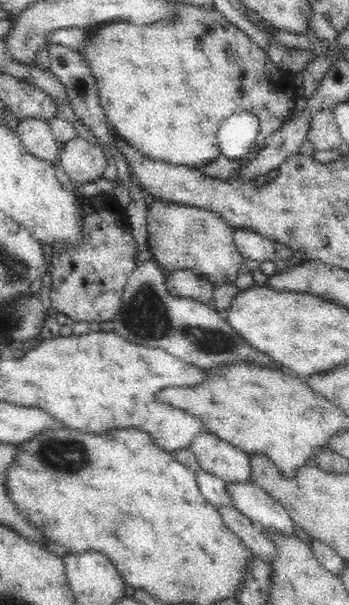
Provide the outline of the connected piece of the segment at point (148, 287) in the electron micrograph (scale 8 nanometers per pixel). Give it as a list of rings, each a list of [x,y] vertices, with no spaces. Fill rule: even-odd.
[[[154,259],[144,260],[132,270],[123,291],[121,306],[112,320],[116,335],[138,345],[168,351],[174,357],[180,357],[180,361],[188,361],[204,369],[222,363],[248,363],[294,375],[294,372],[276,364],[268,354],[252,348],[216,308],[170,294],[166,279],[166,273]]]

